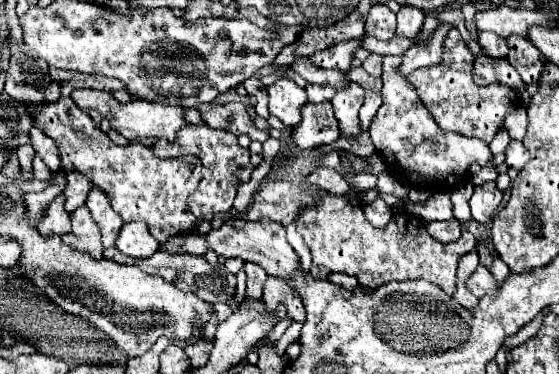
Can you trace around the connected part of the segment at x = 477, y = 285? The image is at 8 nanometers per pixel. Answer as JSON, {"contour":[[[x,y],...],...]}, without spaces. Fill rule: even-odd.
{"contour":[[[478,265],[478,269],[474,271],[474,275],[470,275],[466,285],[476,297],[494,295],[498,291],[498,281],[492,277],[492,273],[484,265]]]}

